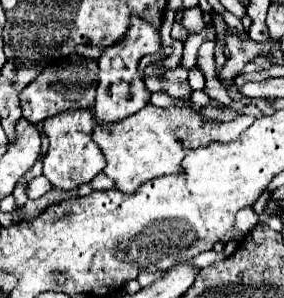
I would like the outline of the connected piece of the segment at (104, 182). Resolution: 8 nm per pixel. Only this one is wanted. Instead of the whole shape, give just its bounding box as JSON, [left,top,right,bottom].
[90,173,115,191]

